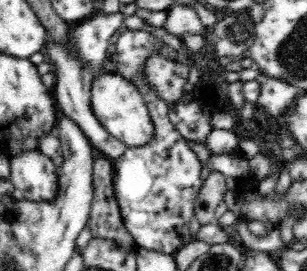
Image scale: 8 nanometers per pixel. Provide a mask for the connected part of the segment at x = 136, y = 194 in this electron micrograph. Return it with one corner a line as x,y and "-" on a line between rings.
127,30
116,42
117,71
143,95
149,109
154,133
144,145
127,148
123,155
113,159
114,193
124,225
137,247
156,250
161,254
176,253
184,244
193,240
189,222
194,215
194,203
201,190
203,166
197,154
189,147
187,139
179,133
168,117
169,106
144,80
143,65
155,49
167,48
162,40
151,33

